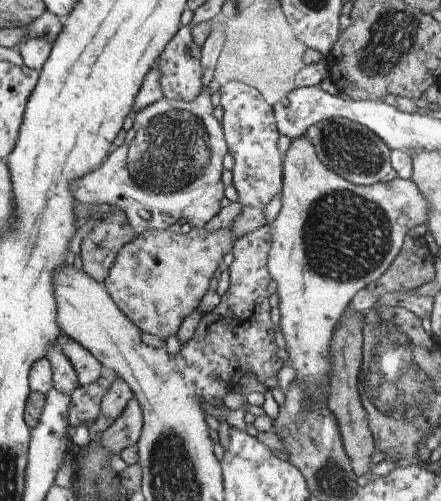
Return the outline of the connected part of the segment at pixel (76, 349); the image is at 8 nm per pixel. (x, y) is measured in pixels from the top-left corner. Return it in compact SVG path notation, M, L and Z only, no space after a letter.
M62 333L62 337L57 337L56 340L66 358L74 366L79 386L92 385L107 372L90 350L80 345L78 341L74 341L72 337L68 337L66 333Z

